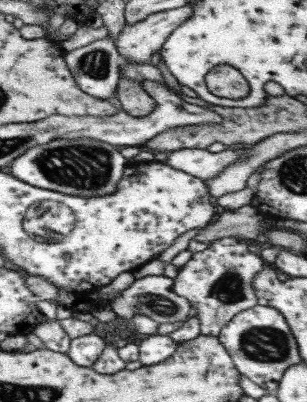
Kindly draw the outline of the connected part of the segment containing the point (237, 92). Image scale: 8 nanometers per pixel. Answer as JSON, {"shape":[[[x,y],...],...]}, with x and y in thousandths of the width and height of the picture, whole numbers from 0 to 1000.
{"shape":[[[720,159],[694,164],[668,189],[681,226],[717,244],[779,249],[811,229],[811,204],[762,164]]]}

